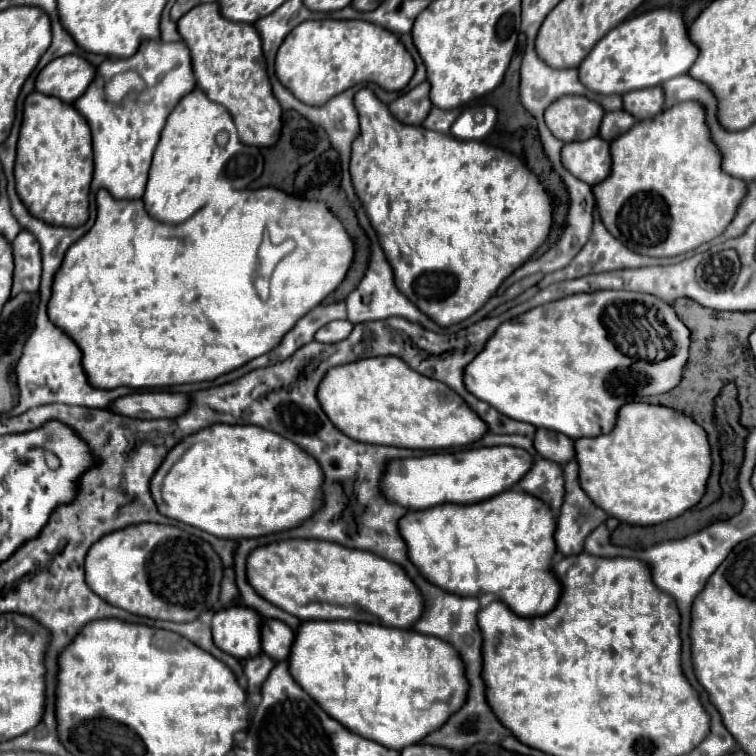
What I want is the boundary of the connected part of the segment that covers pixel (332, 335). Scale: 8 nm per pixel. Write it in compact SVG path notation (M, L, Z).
M334 320L330 324L326 324L324 328L320 328L316 332L316 340L318 342L328 342L328 344L334 344L334 342L340 342L344 338L350 336L354 324L348 322L348 320Z

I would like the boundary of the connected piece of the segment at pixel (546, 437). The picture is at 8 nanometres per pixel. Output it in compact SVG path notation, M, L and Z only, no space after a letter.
M536 430L534 446L542 458L548 458L552 462L558 462L564 466L564 462L574 460L574 440L566 438L564 434L558 434L554 430Z

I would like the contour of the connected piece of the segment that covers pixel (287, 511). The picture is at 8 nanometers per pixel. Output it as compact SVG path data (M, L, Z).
M214 424L168 452L150 490L164 516L218 538L240 540L284 532L314 516L322 506L322 480L320 462L292 440L262 426Z

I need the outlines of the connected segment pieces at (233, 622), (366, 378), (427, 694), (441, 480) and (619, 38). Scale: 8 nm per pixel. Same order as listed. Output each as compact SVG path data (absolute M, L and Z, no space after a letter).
M230 606L212 618L214 644L240 660L254 658L262 652L260 630L262 616L248 606Z
M396 356L362 358L330 368L320 382L318 400L346 436L366 444L440 450L472 444L488 432L482 418L452 388L418 374Z
M302 622L290 652L290 674L328 716L346 724L348 730L392 750L418 744L426 734L438 730L438 726L466 702L466 690L470 690L466 682L466 666L462 666L462 658L458 658L458 652L448 642L414 630L386 628L366 622Z
M492 446L430 454L398 462L392 460L382 478L382 492L390 502L396 502L408 510L426 510L428 506L438 506L444 502L472 504L516 486L530 470L532 462L534 460L526 450L514 446Z
M672 8L650 10L626 18L612 28L578 66L580 80L598 94L626 94L630 90L660 86L666 80L686 74L698 56L698 46L690 40L682 12Z

